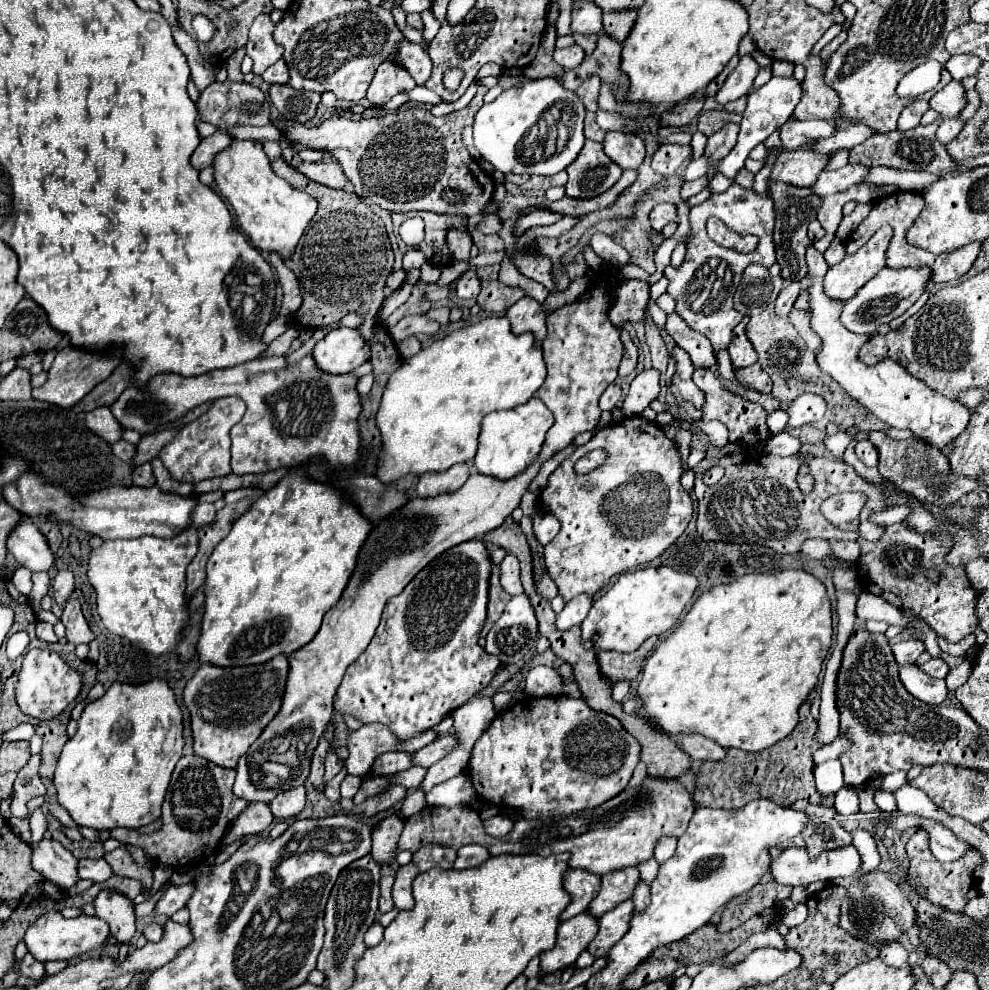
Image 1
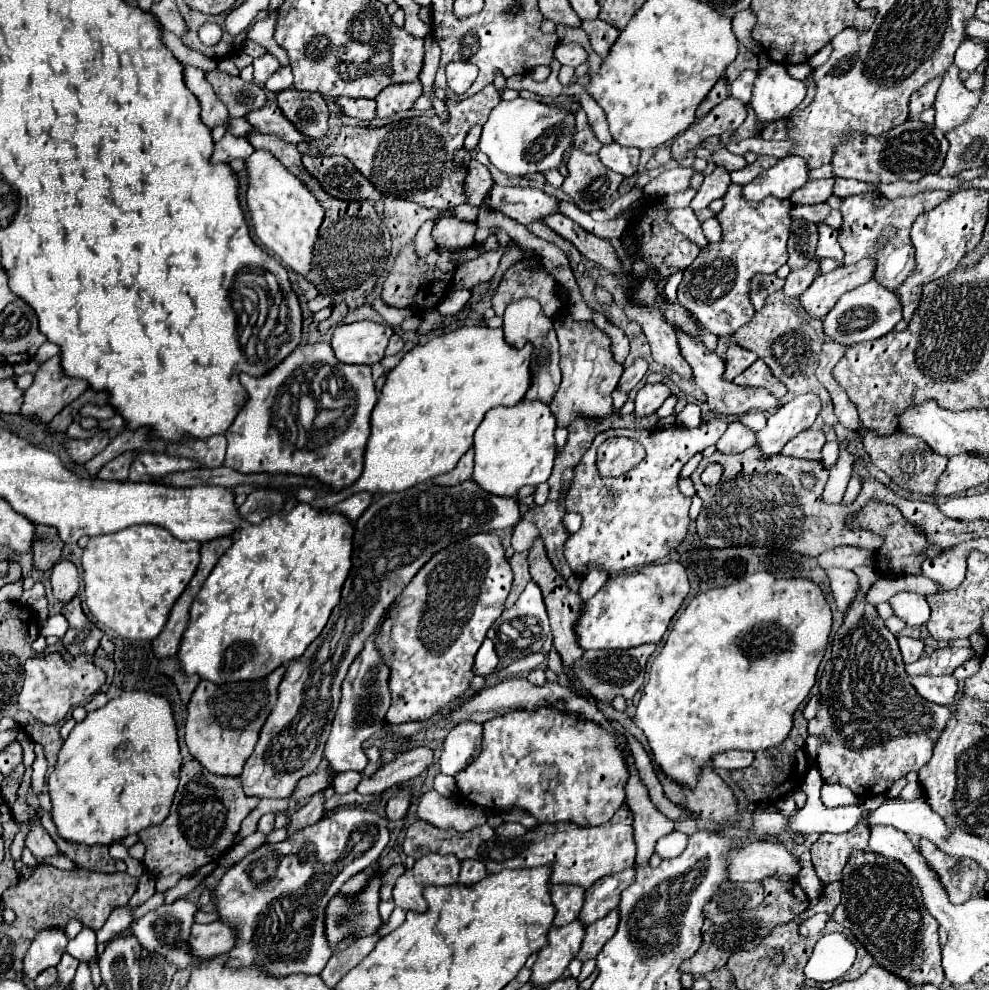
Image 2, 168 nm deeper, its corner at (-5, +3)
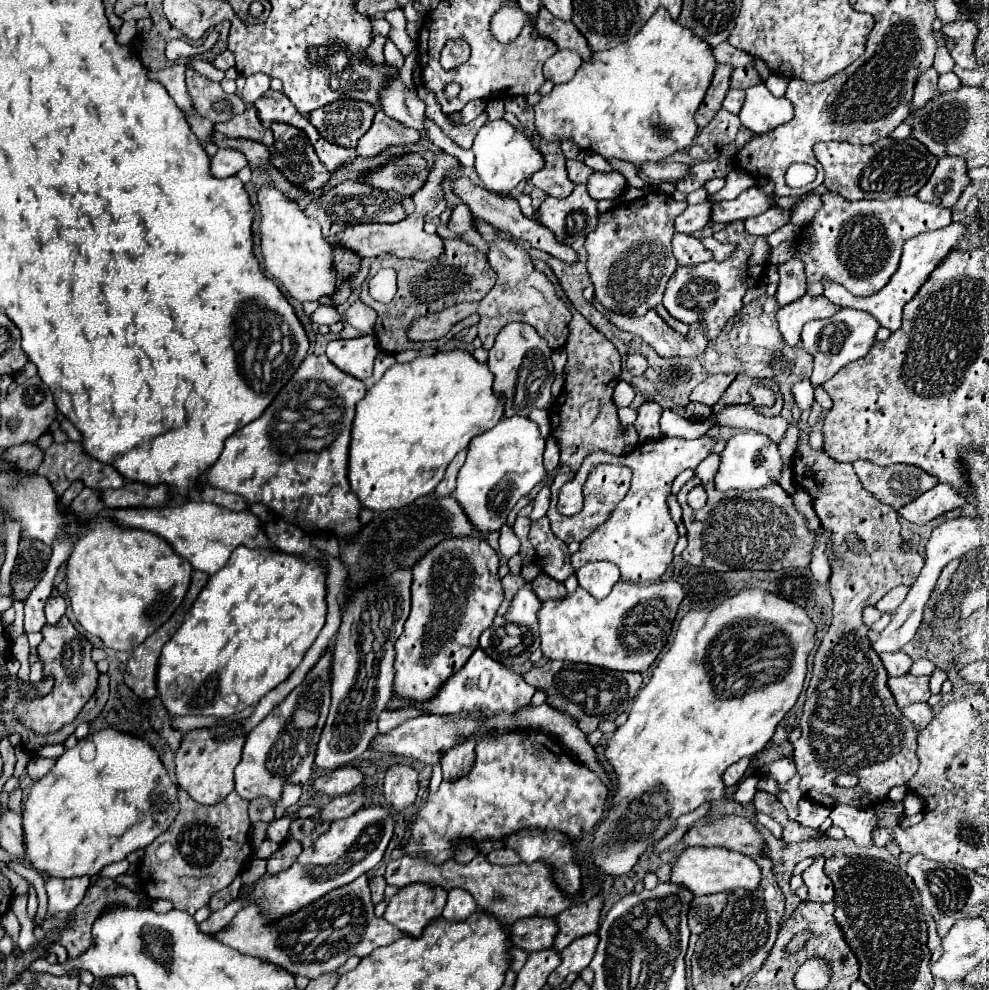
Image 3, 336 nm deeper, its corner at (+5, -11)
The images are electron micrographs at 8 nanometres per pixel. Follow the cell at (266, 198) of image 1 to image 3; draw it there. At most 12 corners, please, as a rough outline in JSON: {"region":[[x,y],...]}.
{"region":[[258,190],[266,272],[298,302],[336,290],[320,224]]}

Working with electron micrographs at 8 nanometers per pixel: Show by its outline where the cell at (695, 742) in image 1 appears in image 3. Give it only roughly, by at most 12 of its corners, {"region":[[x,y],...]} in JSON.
{"region":[[742,758],[722,774],[724,786],[744,776],[750,758]]}

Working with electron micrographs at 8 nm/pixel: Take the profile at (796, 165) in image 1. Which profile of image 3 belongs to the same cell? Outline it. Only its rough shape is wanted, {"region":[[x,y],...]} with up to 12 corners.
{"region":[[748,188],[712,206],[712,222],[734,222],[770,208],[774,194]]}

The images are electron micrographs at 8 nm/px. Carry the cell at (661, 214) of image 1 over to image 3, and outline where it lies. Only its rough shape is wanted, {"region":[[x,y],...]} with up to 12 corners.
{"region":[[676,232],[672,248],[680,266],[712,260],[698,238]]}

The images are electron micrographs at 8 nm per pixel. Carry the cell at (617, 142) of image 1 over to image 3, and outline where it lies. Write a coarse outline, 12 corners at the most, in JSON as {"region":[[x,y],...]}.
{"region":[[592,172],[586,184],[592,198],[616,198],[626,178],[616,172]]}

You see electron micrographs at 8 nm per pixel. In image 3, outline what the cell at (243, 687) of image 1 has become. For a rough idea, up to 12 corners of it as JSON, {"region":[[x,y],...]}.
{"region":[[242,728],[182,736],[178,786],[200,804],[234,790]]}

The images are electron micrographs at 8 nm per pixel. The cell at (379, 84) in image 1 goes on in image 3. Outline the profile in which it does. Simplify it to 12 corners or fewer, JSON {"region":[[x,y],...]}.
{"region":[[380,108],[370,130],[358,140],[360,156],[374,156],[392,144],[416,142],[414,128]]}

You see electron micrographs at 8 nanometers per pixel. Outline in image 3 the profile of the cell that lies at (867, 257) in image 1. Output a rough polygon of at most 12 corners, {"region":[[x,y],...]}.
{"region":[[804,294],[778,310],[786,344],[798,344],[808,320],[832,316],[842,306]]}

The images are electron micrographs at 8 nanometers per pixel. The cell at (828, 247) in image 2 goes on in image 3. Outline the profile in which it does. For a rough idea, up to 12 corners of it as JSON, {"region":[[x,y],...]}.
{"region":[[952,222],[904,242],[902,260],[876,296],[860,300],[822,280],[834,304],[864,310],[896,332],[902,308],[962,242]]}

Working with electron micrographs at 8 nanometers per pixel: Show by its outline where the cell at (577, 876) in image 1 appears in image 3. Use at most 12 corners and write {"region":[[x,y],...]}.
{"region":[[532,916],[512,924],[514,946],[552,948],[558,922]]}

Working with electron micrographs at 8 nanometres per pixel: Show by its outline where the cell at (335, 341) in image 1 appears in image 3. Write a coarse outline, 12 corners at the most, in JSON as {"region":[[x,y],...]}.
{"region":[[376,336],[332,340],[328,360],[358,380],[372,376]]}

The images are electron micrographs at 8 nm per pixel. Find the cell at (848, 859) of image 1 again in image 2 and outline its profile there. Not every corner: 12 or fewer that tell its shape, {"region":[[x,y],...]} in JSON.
{"region":[[780,842],[730,850],[730,882],[796,880],[798,860]]}

